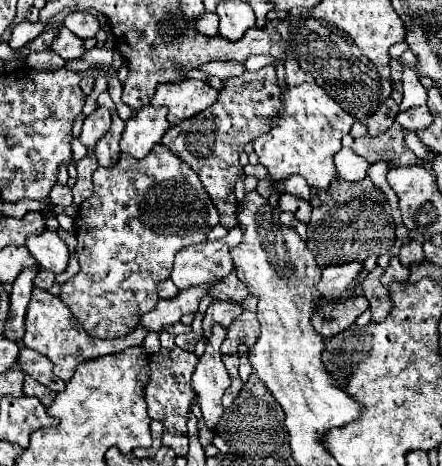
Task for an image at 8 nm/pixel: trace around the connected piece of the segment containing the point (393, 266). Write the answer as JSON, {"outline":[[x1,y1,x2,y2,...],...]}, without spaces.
{"outline":[[392,258,390,260,390,266,384,270,384,274,382,274,382,284,392,284,392,282,406,282,408,280,408,274,410,274,410,270,406,268,406,266,402,266,400,264,400,260,398,258]]}

